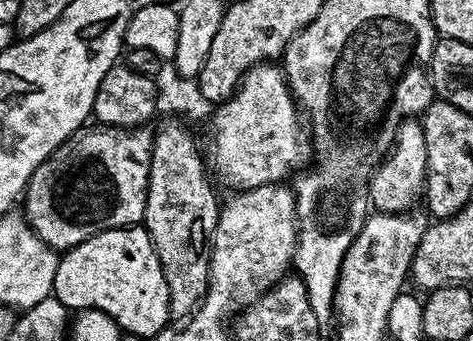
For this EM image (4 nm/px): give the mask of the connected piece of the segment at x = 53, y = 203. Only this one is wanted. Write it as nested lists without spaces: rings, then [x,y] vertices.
[[[89,124],[71,135],[35,172],[25,186],[23,217],[47,245],[58,252],[86,242],[104,230],[119,230],[126,226],[136,226],[145,217],[149,165],[153,151],[152,129],[118,128]]]

